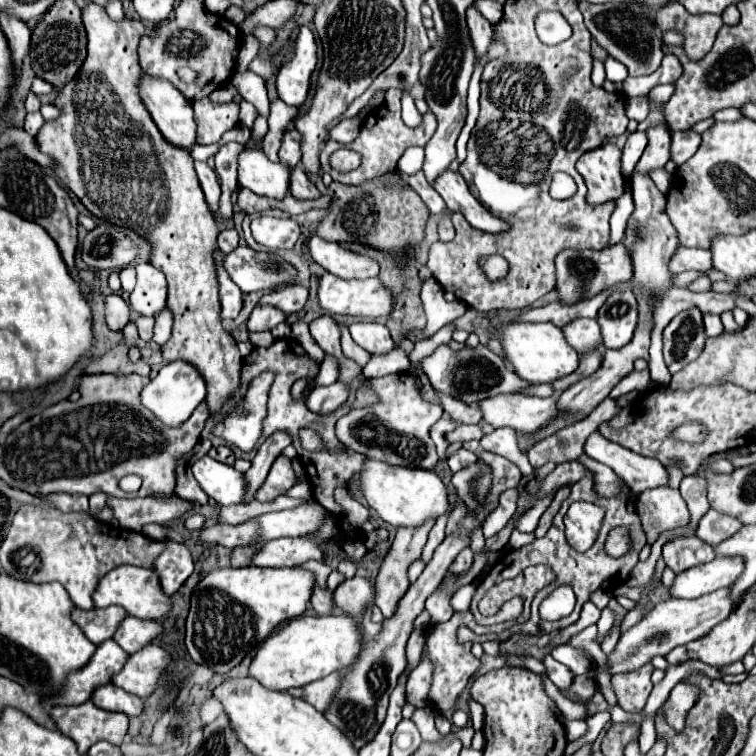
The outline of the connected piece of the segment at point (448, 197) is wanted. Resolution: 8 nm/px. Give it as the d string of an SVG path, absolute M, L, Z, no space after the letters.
M446 169L436 181L434 189L440 193L440 197L446 201L446 207L454 213L462 213L466 221L480 231L488 233L500 233L508 229L508 223L500 217L492 215L468 189L464 177L460 177L458 171Z

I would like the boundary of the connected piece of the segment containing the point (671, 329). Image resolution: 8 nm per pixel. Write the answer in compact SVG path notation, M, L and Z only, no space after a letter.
M700 309L678 313L664 329L664 361L670 373L678 373L704 349L704 323Z

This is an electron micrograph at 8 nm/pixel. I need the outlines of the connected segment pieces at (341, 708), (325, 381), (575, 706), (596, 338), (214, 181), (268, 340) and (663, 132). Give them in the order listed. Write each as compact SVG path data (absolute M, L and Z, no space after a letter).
M481 450L478 453L478 457L486 461L492 469L494 469L494 485L492 485L492 491L490 491L490 497L488 497L488 503L484 507L484 511L480 515L474 515L474 513L468 513L462 521L462 529L460 529L460 535L458 537L446 537L434 551L434 557L432 561L426 565L426 569L422 571L422 575L408 587L406 595L400 599L400 605L398 605L398 611L392 619L384 621L382 623L382 633L378 637L374 637L370 643L368 643L368 649L362 653L362 657L358 659L358 663L354 665L354 669L348 673L348 677L344 679L344 685L338 689L334 701L332 701L332 707L330 711L326 713L326 719L336 725L354 745L354 749L362 749L368 741L372 741L372 737L376 737L380 725L384 723L384 717L386 717L386 709L388 709L388 699L390 699L390 693L392 689L396 687L396 681L398 681L398 675L406 669L406 655L404 655L404 647L406 647L406 641L410 637L410 633L414 631L414 619L424 611L424 601L426 597L440 585L440 581L444 579L448 567L452 565L452 561L456 559L456 555L470 543L470 531L484 521L484 517L496 509L498 505L498 495L510 487L518 487L520 479L522 479L522 473L520 469L500 457L500 455L494 455L494 453L488 453L488 451Z
M326 355L324 363L320 365L320 373L318 373L318 375L316 375L316 379L314 379L312 389L322 387L322 385L330 385L330 383L334 383L336 379L338 379L338 365L336 365L336 361L334 361L332 357L328 357L328 355Z
M540 675L540 679L542 679L544 689L548 691L548 695L550 695L550 697L554 699L554 703L560 707L560 711L562 711L560 721L562 721L562 723L568 723L568 721L572 721L572 719L584 719L584 717L586 717L586 713L588 713L588 705L586 705L586 703L574 703L574 701L566 699L566 697L556 689L556 685L548 679L548 675Z
M576 319L562 327L566 341L578 351L588 353L590 349L602 347L602 335L596 319Z
M194 161L194 167L196 167L198 181L200 181L200 185L202 185L202 191L204 191L204 195L206 195L206 201L208 201L210 209L216 213L216 209L218 209L218 199L220 199L220 183L218 183L218 177L216 177L214 169L212 169L208 163Z
M270 331L249 333L249 341L254 347L269 347L275 341Z
M664 123L654 125L646 131L646 135L648 135L648 145L646 145L642 159L636 165L636 171L640 171L640 173L650 173L656 167L664 167L670 159L672 133L670 133L668 125L664 125Z

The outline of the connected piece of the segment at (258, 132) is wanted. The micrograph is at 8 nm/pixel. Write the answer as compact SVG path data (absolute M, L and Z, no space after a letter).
M258 115L258 117L256 117L256 121L254 121L254 127L252 127L252 135L256 137L256 143L248 143L246 147L260 147L262 137L266 135L266 131L268 131L266 117L264 117L264 115Z

